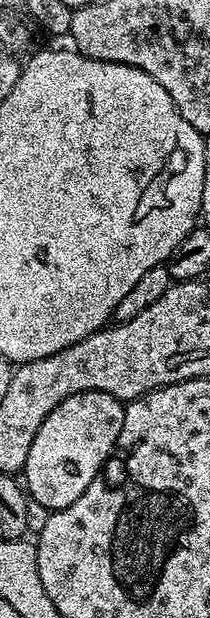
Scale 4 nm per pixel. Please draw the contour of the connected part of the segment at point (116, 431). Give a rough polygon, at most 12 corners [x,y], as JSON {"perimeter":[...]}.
{"perimeter":[[86,390],[45,416],[21,471],[69,508],[115,451],[124,403]]}

